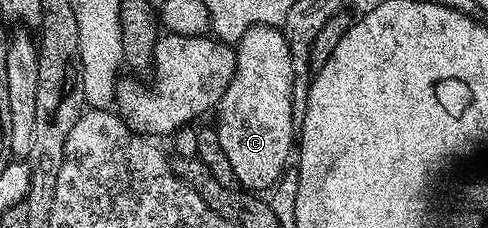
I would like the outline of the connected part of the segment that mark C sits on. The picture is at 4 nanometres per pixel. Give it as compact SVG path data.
M256 24L237 41L235 51L237 61L231 86L227 86L215 109L217 137L223 154L231 161L231 170L235 170L238 185L246 192L265 194L284 174L285 163L295 152L295 70L291 50L280 27Z

